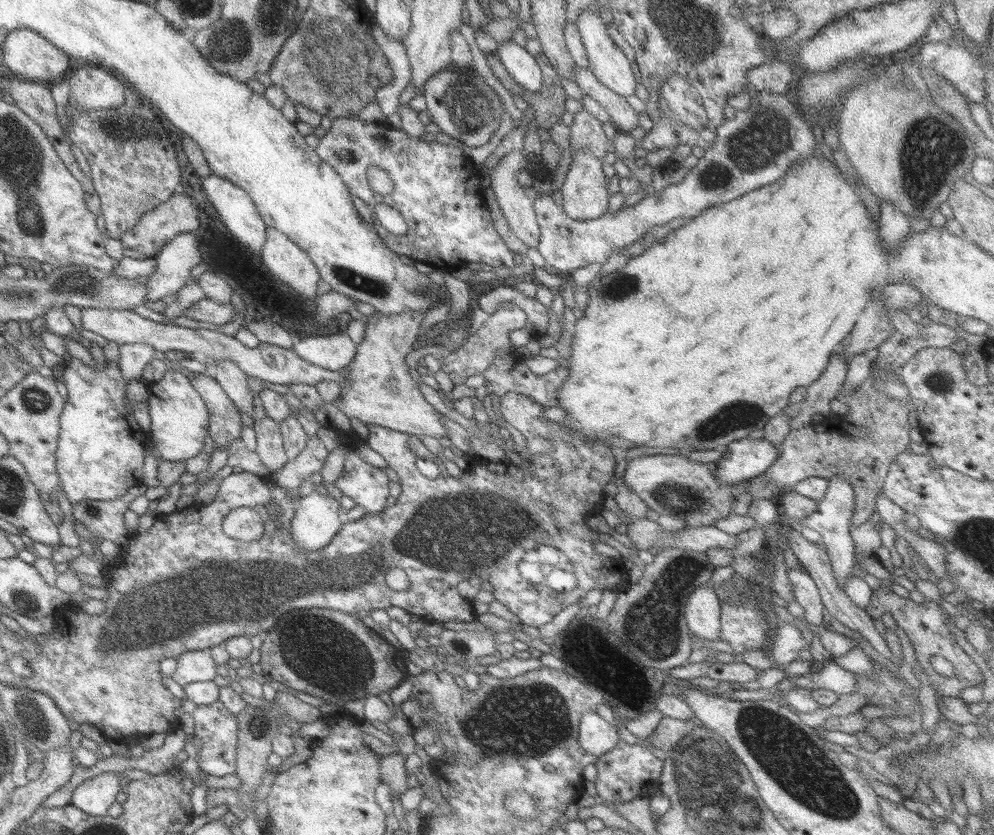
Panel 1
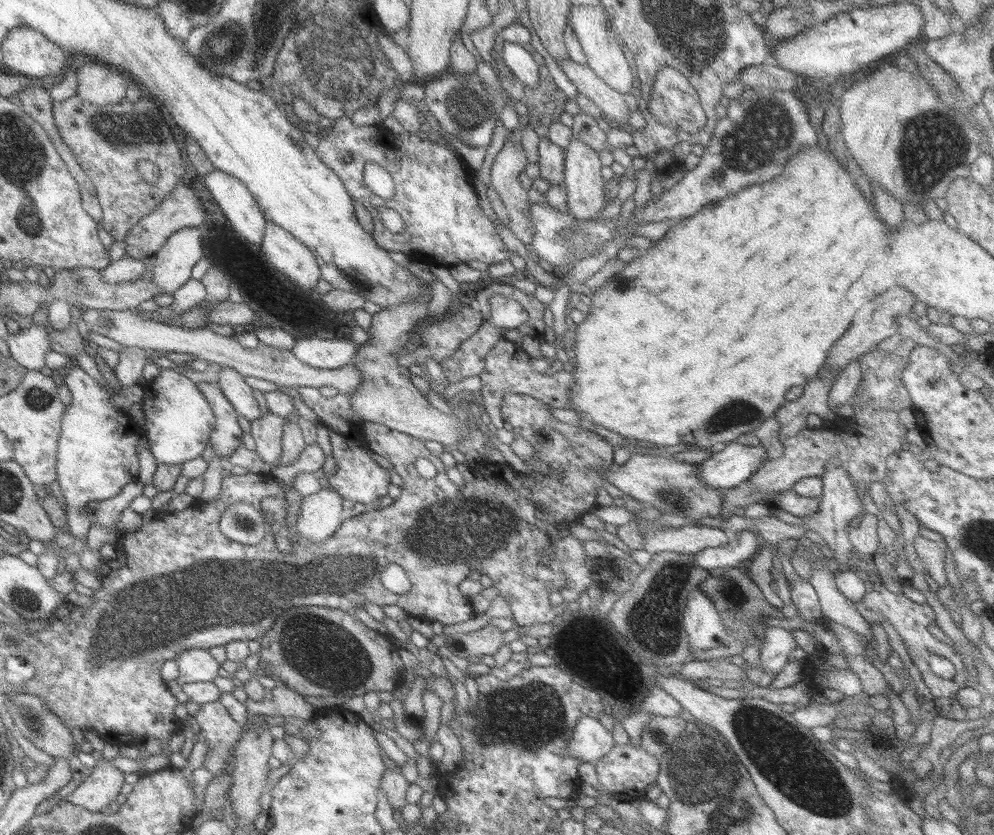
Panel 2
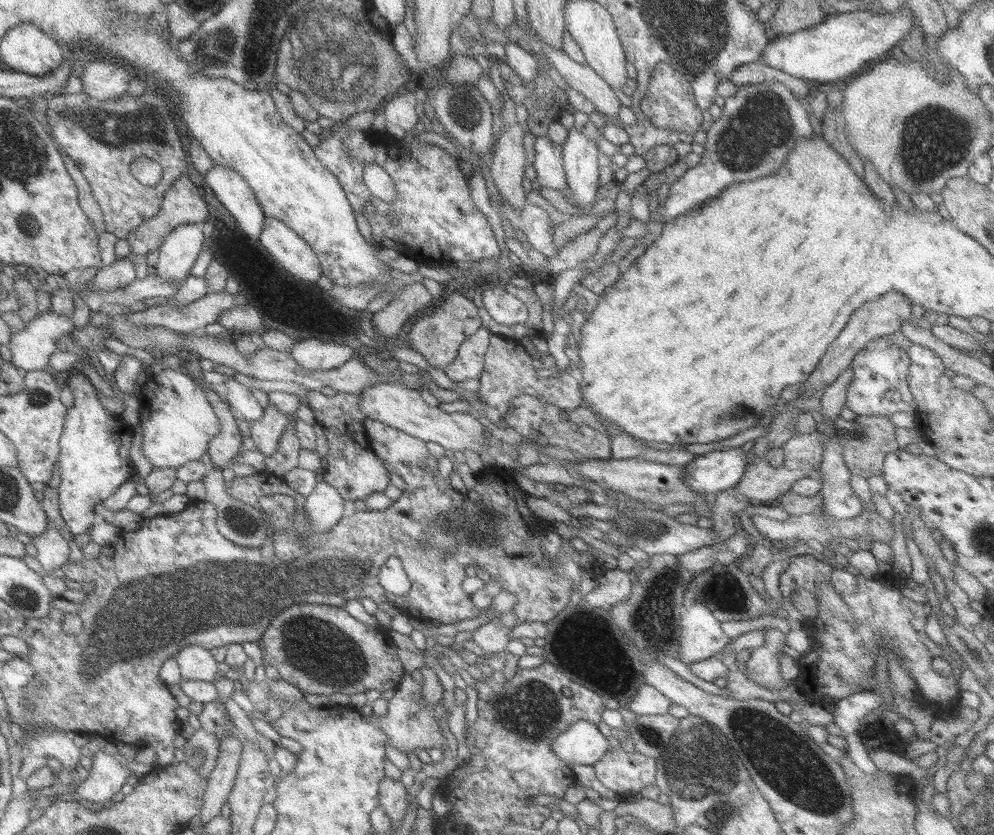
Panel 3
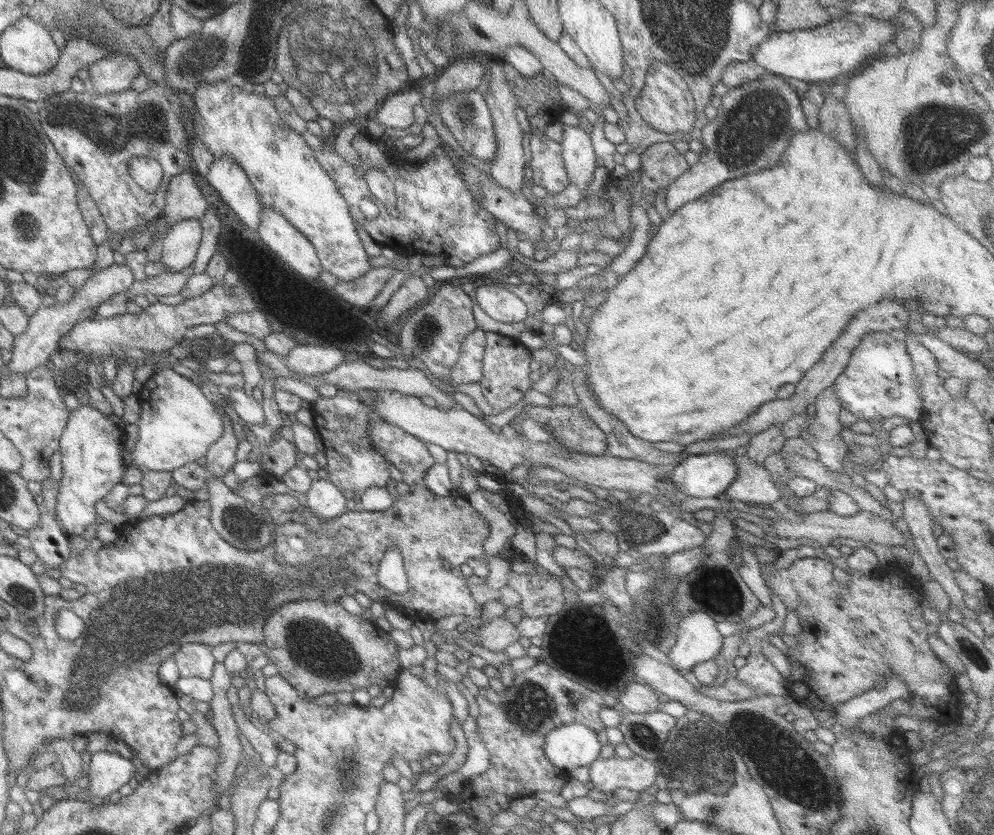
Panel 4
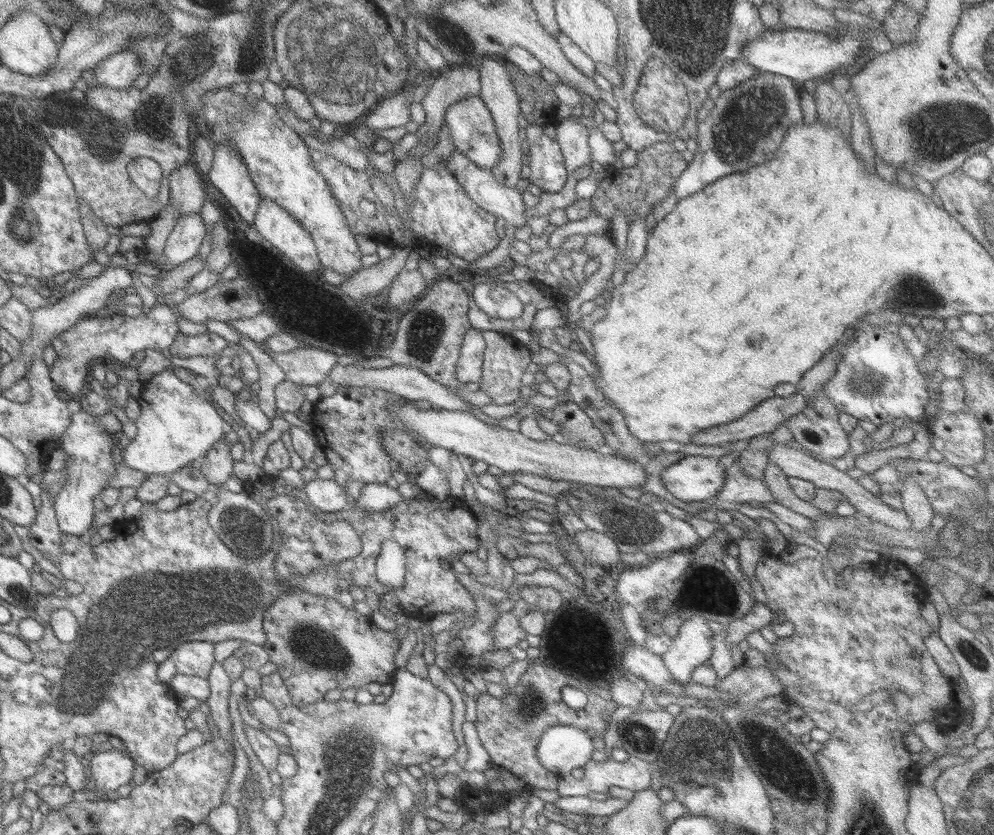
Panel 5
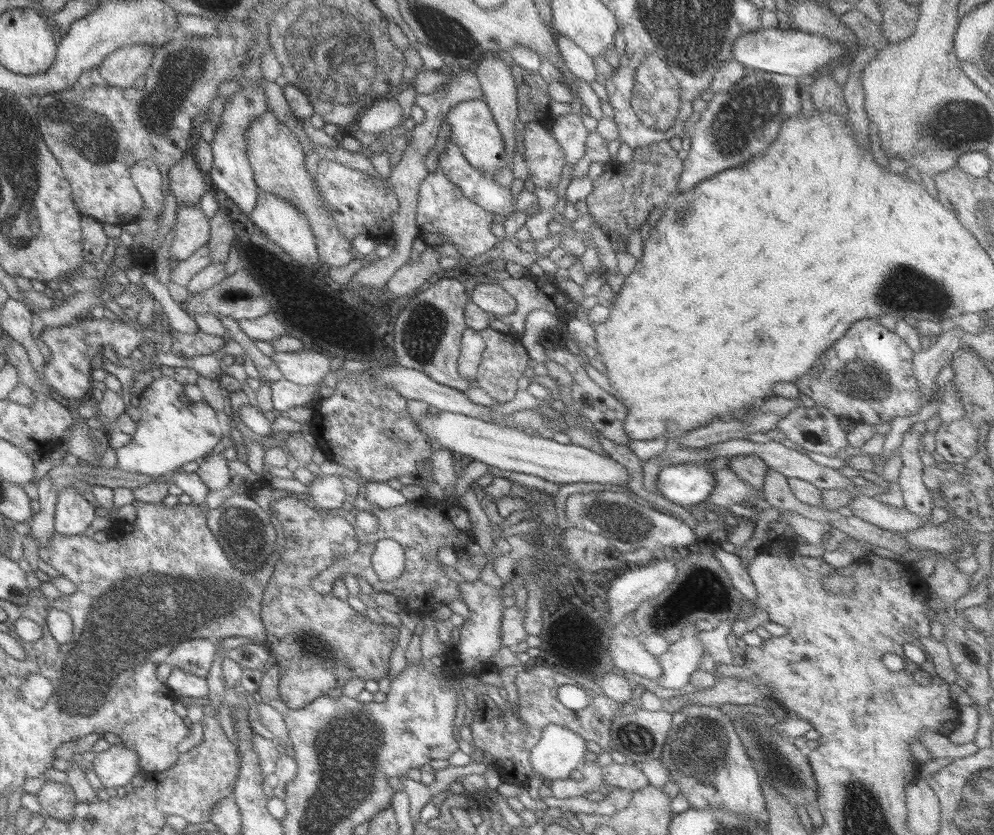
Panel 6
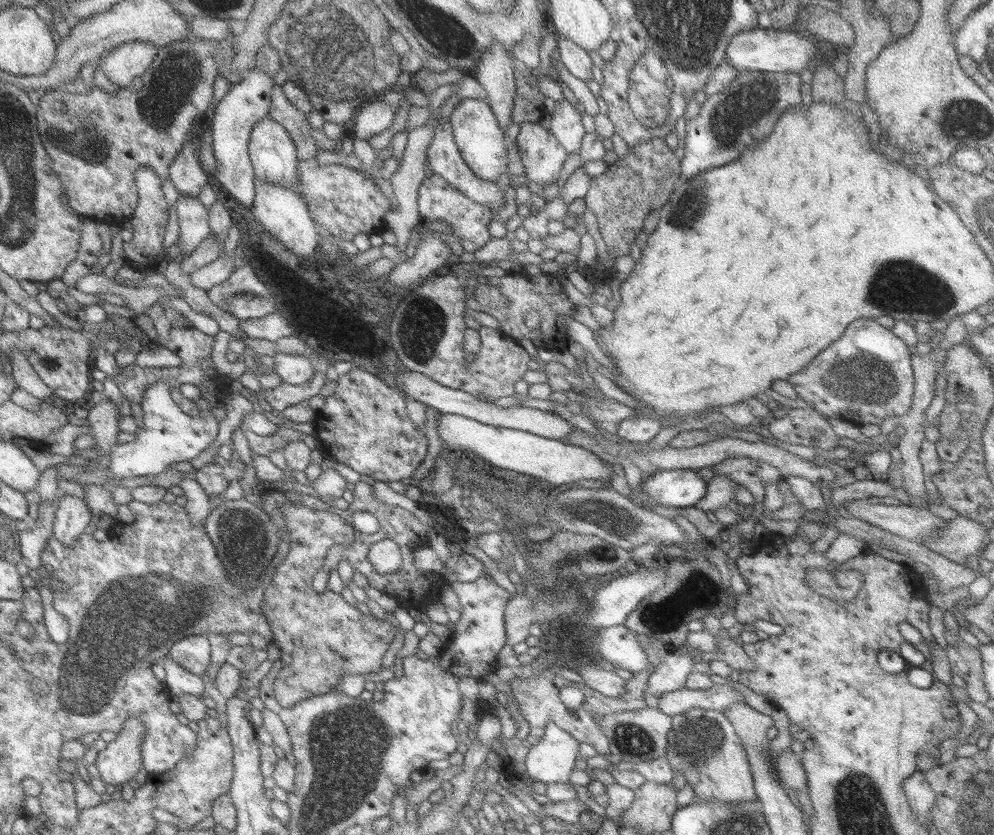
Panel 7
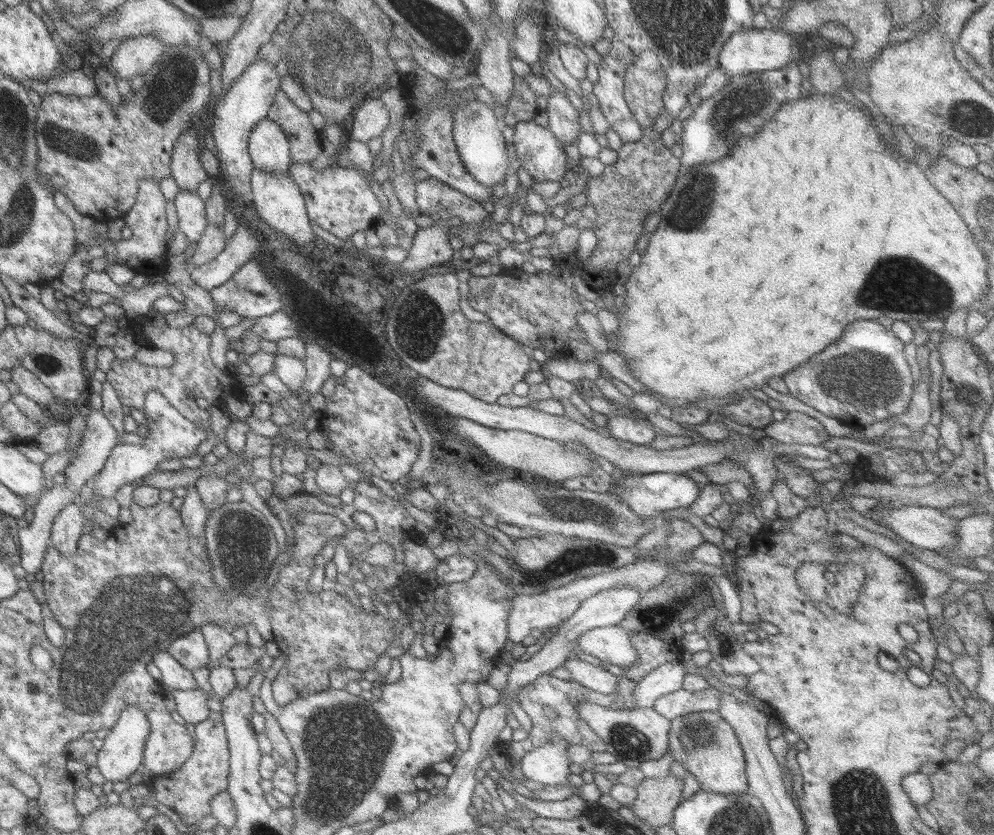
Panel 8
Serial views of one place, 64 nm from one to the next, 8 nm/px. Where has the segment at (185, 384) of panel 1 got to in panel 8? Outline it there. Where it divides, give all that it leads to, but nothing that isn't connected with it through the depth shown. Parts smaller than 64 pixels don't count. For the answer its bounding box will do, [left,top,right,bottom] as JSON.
[88,391,214,499]

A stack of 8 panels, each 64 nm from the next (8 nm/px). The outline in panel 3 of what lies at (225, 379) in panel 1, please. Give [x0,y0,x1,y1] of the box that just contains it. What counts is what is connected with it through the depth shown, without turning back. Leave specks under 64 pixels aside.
[221,377,262,424]

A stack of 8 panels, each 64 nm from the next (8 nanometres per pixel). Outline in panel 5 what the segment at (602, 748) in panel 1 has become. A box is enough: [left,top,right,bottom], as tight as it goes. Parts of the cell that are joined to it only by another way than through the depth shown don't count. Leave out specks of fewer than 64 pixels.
[536,726,595,778]

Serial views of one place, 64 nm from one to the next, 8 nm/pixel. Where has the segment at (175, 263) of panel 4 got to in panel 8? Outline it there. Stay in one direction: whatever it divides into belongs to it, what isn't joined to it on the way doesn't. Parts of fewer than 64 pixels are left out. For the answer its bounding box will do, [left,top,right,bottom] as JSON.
[173,190,207,244]

